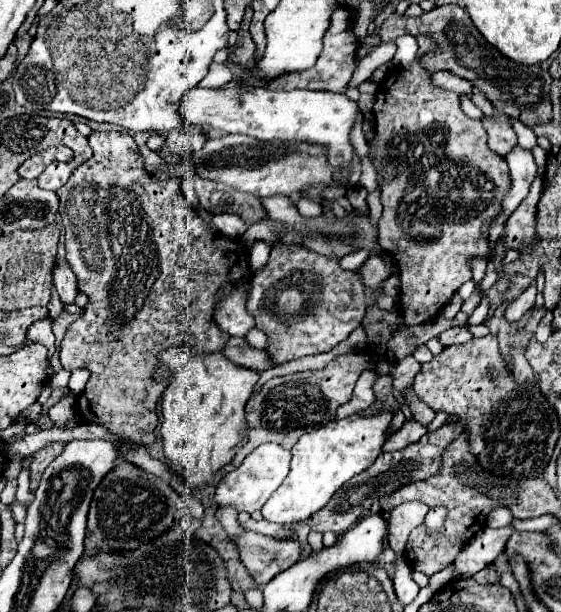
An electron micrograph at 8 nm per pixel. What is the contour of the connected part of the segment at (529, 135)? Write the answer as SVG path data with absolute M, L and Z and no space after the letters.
M513 119L513 129L515 129L517 137L519 137L519 145L521 147L525 147L525 149L533 149L535 147L537 137L535 137L535 133L525 123L521 123L519 119Z

